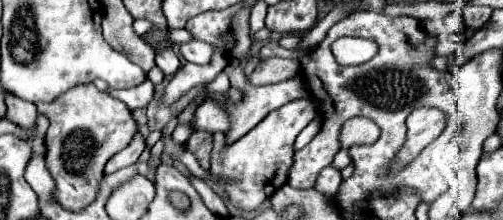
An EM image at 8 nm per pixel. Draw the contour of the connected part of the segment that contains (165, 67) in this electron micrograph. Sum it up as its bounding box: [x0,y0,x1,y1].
[155,48,179,76]

